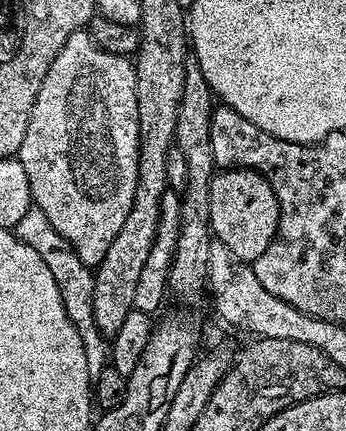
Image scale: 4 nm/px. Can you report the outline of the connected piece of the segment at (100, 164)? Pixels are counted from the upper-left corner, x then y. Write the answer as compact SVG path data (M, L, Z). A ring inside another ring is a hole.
M86 29L73 32L65 40L65 48L57 52L57 60L49 64L49 72L45 72L45 84L37 92L17 158L29 178L34 209L45 212L49 224L69 240L83 263L92 268L99 266L105 252L109 252L109 244L121 232L121 224L125 224L125 216L133 208L133 192L137 192L139 125L132 59L105 52Z

